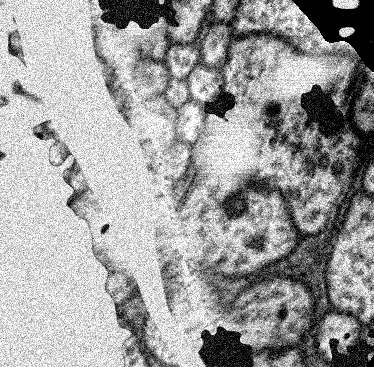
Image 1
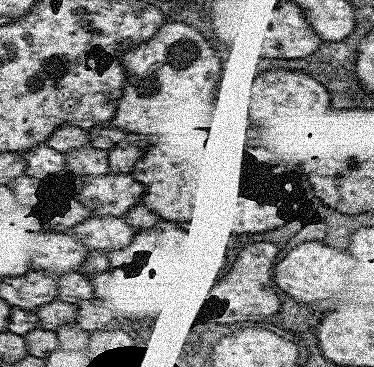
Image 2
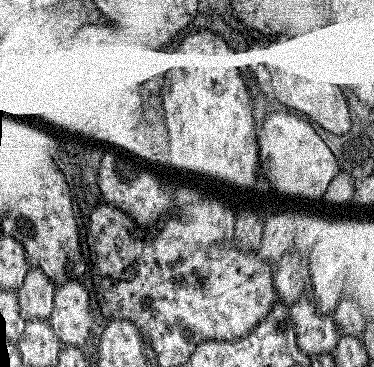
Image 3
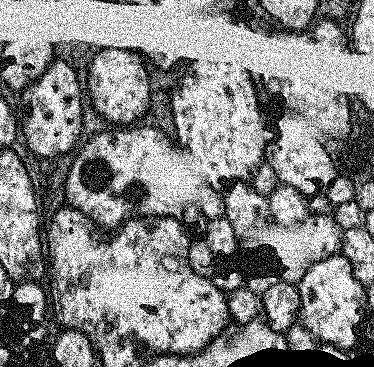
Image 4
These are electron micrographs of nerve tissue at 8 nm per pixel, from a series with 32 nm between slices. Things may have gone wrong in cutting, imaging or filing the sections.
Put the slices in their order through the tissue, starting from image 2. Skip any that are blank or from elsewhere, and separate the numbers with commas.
2, 4, 3, 1

